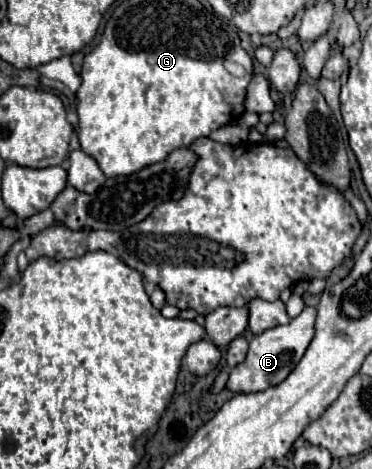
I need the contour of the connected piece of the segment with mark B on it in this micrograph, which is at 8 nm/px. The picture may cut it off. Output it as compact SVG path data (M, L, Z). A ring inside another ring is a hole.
M305 306L303 312L297 318L293 318L289 324L275 326L275 328L265 330L263 334L255 336L251 340L251 344L249 344L249 352L247 352L245 362L231 370L227 388L231 392L239 392L239 390L267 390L267 386L275 386L275 384L283 382L283 378L287 378L287 374L297 366L297 362L305 354L309 342L313 340L315 318L317 318L317 310L313 306Z

